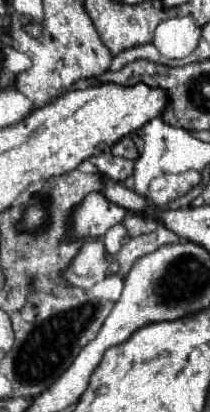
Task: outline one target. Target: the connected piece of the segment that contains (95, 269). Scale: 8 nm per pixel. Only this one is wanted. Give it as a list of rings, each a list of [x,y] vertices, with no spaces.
[[[88,240],[74,258],[72,266],[64,272],[64,278],[72,286],[92,288],[96,282],[106,278],[108,268],[110,268],[110,258],[102,240]]]

